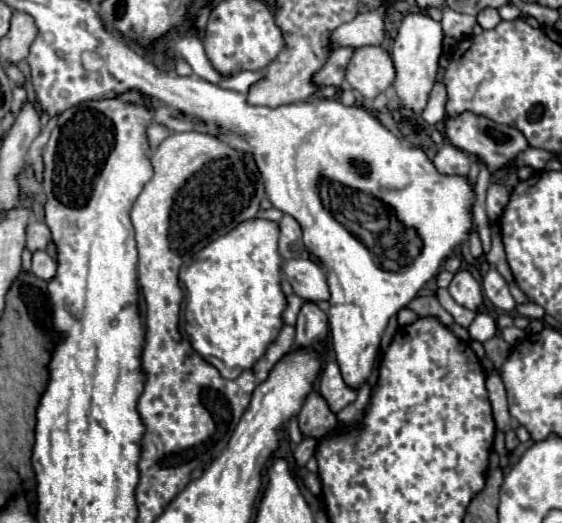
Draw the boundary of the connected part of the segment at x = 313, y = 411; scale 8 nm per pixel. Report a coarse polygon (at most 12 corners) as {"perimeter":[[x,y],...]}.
{"perimeter":[[318,392],[298,414],[300,432],[324,438],[336,430],[336,414]]}

